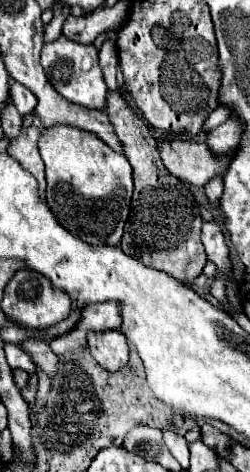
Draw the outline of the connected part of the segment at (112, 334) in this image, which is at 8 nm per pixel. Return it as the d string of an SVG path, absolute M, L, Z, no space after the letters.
M90 331L88 349L92 357L108 371L118 371L128 363L128 343L122 331L102 331L102 335Z

